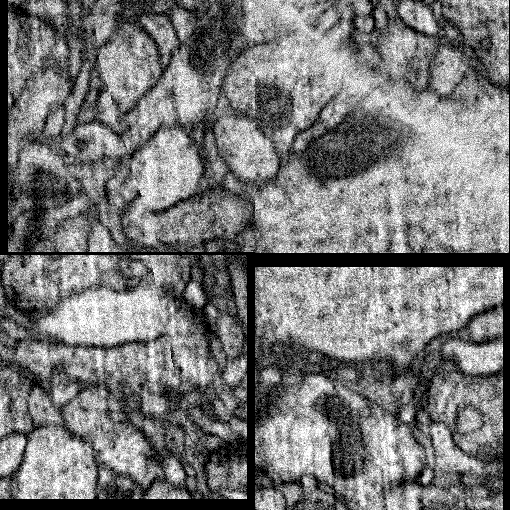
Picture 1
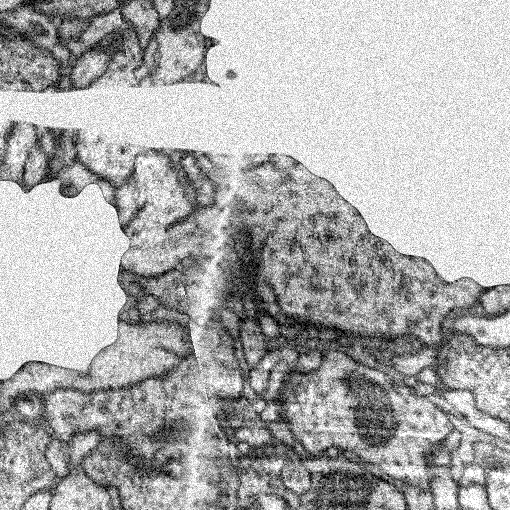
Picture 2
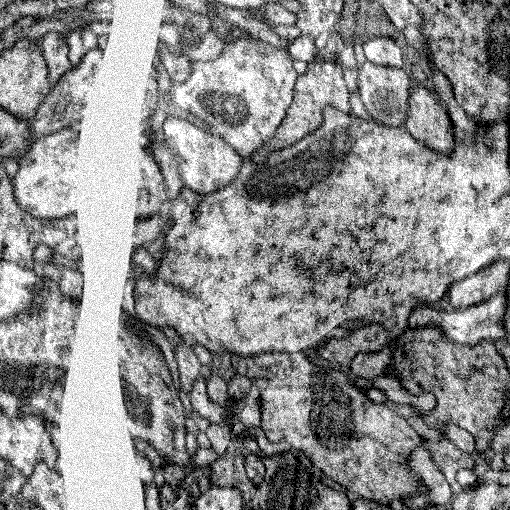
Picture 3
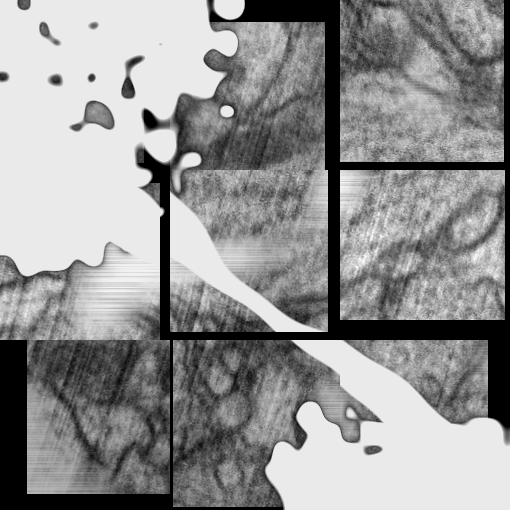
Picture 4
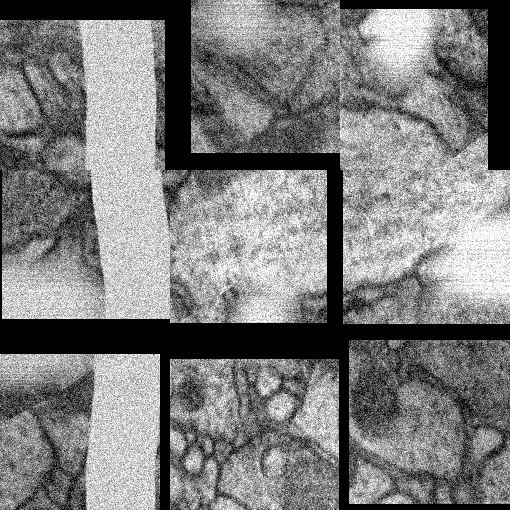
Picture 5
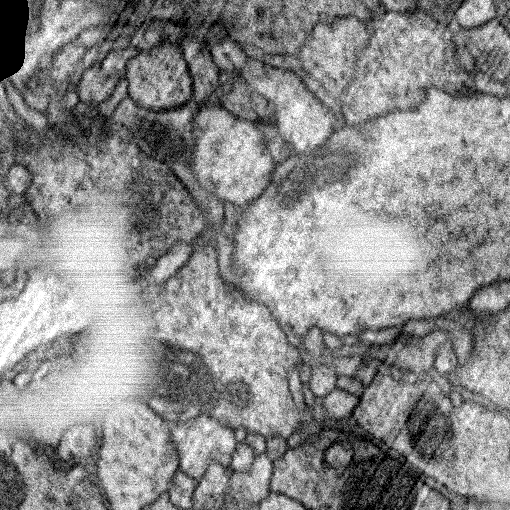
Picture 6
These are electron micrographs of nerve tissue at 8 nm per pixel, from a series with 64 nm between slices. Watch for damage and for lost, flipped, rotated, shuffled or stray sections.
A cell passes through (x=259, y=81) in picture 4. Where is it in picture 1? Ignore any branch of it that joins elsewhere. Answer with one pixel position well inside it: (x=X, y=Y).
(x=280, y=88)

